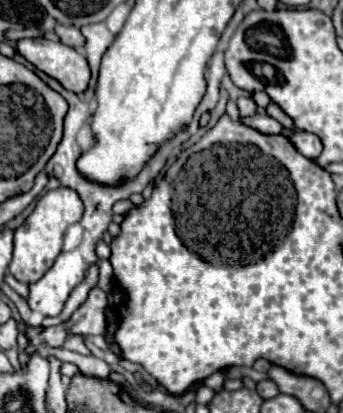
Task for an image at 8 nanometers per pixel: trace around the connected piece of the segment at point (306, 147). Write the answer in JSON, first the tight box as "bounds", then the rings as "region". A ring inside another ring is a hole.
{"bounds":[290,130,322,160],"region":[[[296,130],[290,140],[292,140],[292,144],[296,146],[296,150],[298,150],[302,156],[310,158],[310,160],[316,160],[316,158],[320,156],[320,152],[322,152],[322,142],[320,142],[320,138],[314,136],[314,134],[298,132],[298,130]]]}

